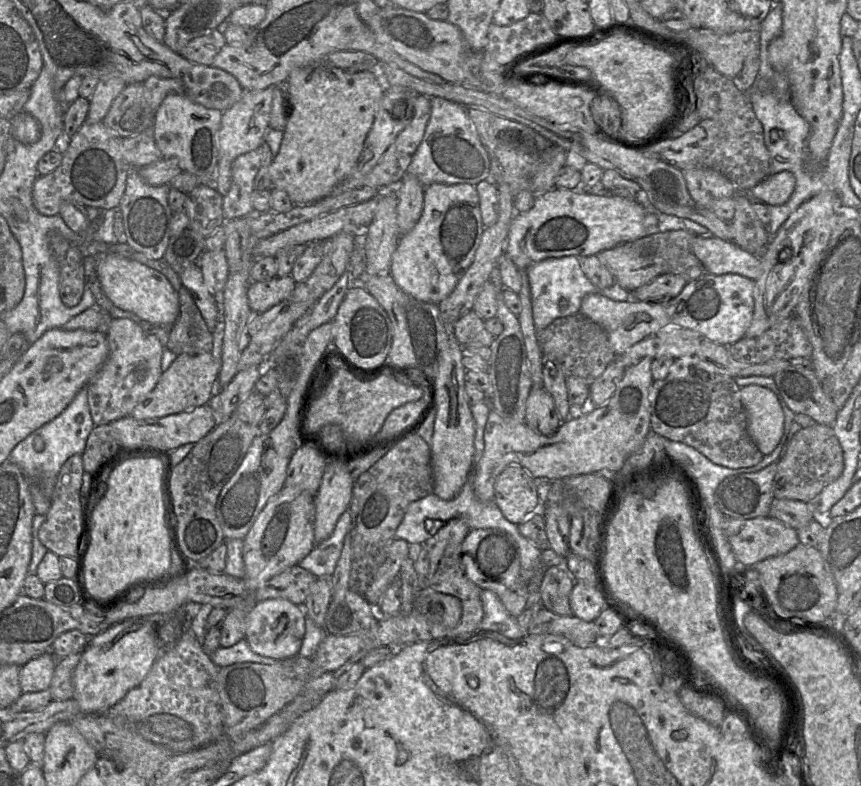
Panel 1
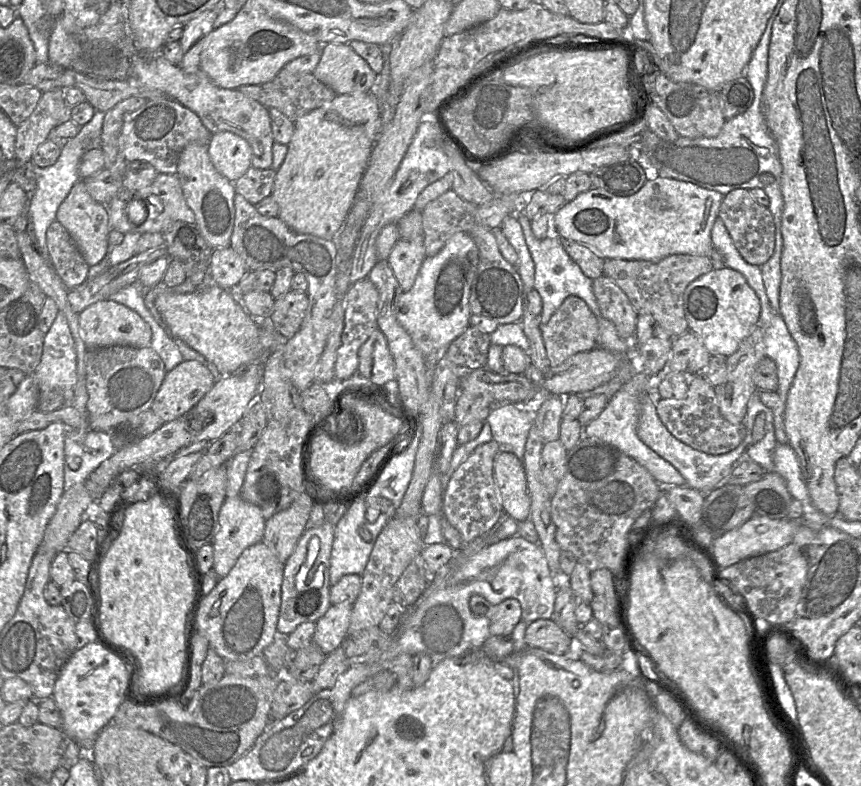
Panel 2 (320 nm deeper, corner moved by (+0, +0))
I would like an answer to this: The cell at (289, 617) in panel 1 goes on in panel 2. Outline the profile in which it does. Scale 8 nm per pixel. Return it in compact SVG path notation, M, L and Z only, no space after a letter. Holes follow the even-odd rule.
M325 521L321 526L307 528L299 539L293 553L285 562L281 591L281 607L277 623L279 637L287 637L302 623L317 622L331 607L330 602L330 558L334 541L335 527ZM313 541L319 544L317 558L309 569L306 580L302 582L302 590L296 587L296 576L306 564L309 546Z

